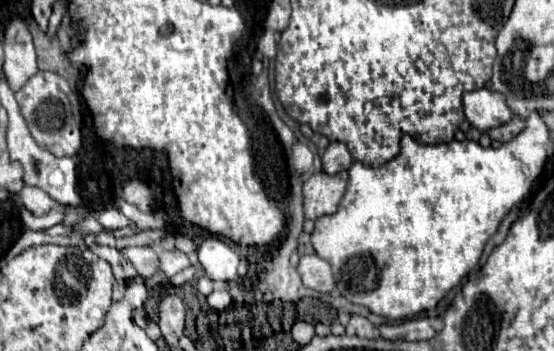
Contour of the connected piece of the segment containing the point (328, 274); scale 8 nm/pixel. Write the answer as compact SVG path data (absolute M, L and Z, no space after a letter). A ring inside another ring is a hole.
M316 254L312 256L300 256L298 262L298 272L302 276L304 286L318 290L318 292L332 292L336 288L336 280L332 276L332 268L328 262L318 258Z

